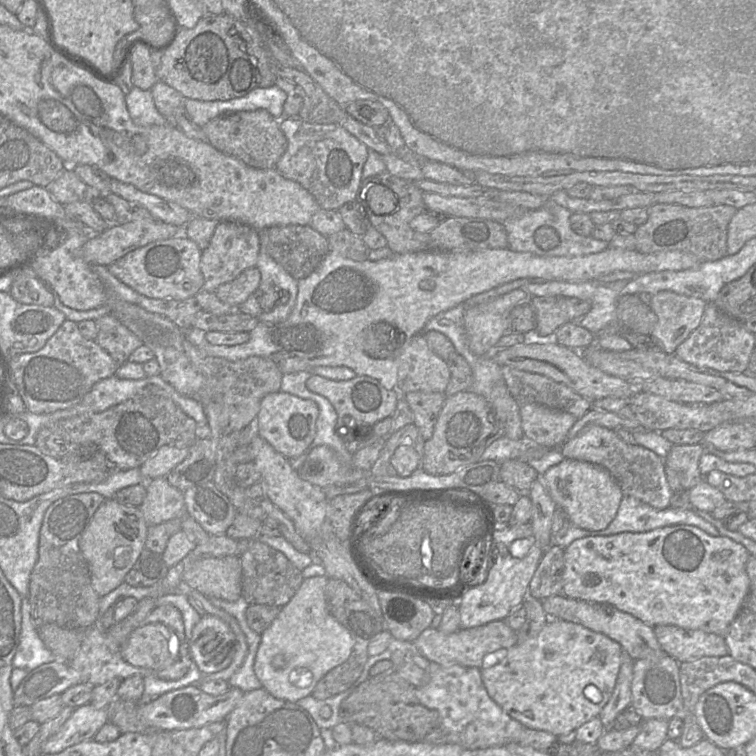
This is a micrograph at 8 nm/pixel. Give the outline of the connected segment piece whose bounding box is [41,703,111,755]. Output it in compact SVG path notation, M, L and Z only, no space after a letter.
M87 703L74 709L61 728L42 746L41 754L57 754L66 748L86 740L94 740L95 734L109 722L111 706L97 709Z

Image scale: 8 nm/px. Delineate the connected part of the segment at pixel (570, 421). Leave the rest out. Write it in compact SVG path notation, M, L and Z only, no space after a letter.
M539 404L521 406L520 417L525 440L550 449L560 447L566 441L577 420L567 412Z

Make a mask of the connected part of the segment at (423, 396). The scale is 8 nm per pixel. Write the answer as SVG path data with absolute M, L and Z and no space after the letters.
M409 392L404 396L414 415L414 424L424 441L429 440L445 403L443 393Z

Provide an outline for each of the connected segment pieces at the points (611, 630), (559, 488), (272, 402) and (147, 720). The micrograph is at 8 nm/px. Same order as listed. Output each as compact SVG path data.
M563 594L553 595L543 600L542 607L550 619L560 619L580 624L592 631L602 633L618 642L622 649L635 661L665 653L654 632L654 627L642 622L634 616L622 612L609 604L591 603L583 600L567 598Z
M564 458L541 477L556 506L567 514L576 527L588 531L603 530L615 518L623 493L607 469L588 462Z
M280 391L270 393L260 403L260 410L256 417L258 435L285 458L299 458L315 438L318 414L318 406L312 400L302 399Z
M190 685L164 693L150 702L140 702L139 718L150 731L171 731L200 728L207 724L226 721L230 712L243 697L244 692L230 688L226 693L212 696L206 694L197 685Z

